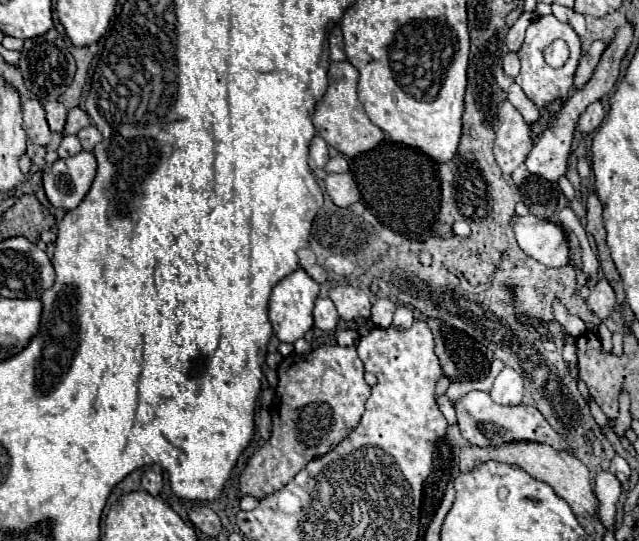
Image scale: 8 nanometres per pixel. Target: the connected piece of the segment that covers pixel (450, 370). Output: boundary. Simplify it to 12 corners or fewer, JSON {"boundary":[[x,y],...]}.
{"boundary":[[441,319],[427,321],[445,377],[487,377],[485,347]]}

